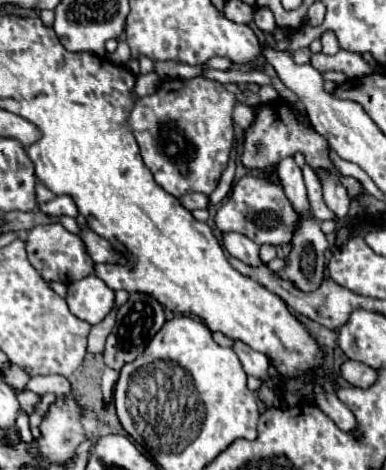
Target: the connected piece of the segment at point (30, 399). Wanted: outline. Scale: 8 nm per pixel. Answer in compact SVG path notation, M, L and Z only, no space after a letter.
M22 389L22 391L16 391L16 397L18 397L20 405L22 405L22 407L24 407L28 413L32 413L34 405L38 403L38 395L34 395L32 391L26 391L26 389Z

